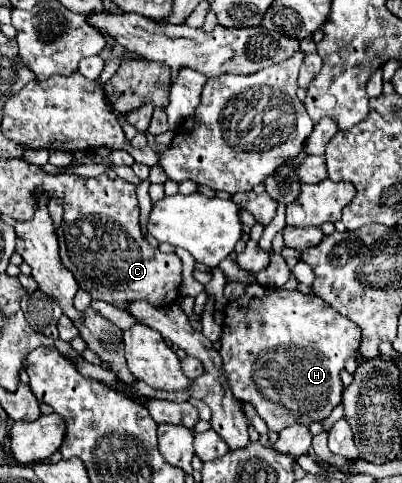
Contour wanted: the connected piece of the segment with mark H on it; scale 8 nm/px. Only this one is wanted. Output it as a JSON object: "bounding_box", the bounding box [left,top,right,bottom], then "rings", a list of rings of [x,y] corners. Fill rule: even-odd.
{"bounding_box":[219,284,361,432],"rings":[[[251,284],[247,286],[245,296],[225,306],[223,338],[219,352],[223,358],[225,374],[229,376],[233,396],[241,402],[253,404],[269,430],[281,432],[291,424],[309,426],[311,422],[325,420],[331,414],[331,410],[341,402],[345,390],[339,374],[349,358],[357,358],[361,354],[357,350],[359,344],[361,332],[357,330],[357,326],[353,326],[349,318],[337,314],[337,310],[333,310],[327,302],[321,302],[321,298],[313,294],[301,294],[299,290]]]}

